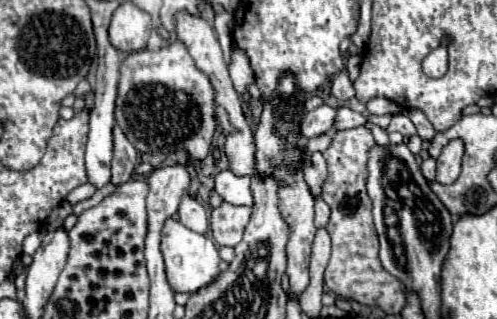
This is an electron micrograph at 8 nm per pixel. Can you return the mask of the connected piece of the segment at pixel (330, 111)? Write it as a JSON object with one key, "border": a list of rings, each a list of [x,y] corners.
{"border":[[[321,104],[317,110],[303,114],[303,136],[313,138],[331,132],[335,130],[335,120],[337,120],[337,108]]]}

